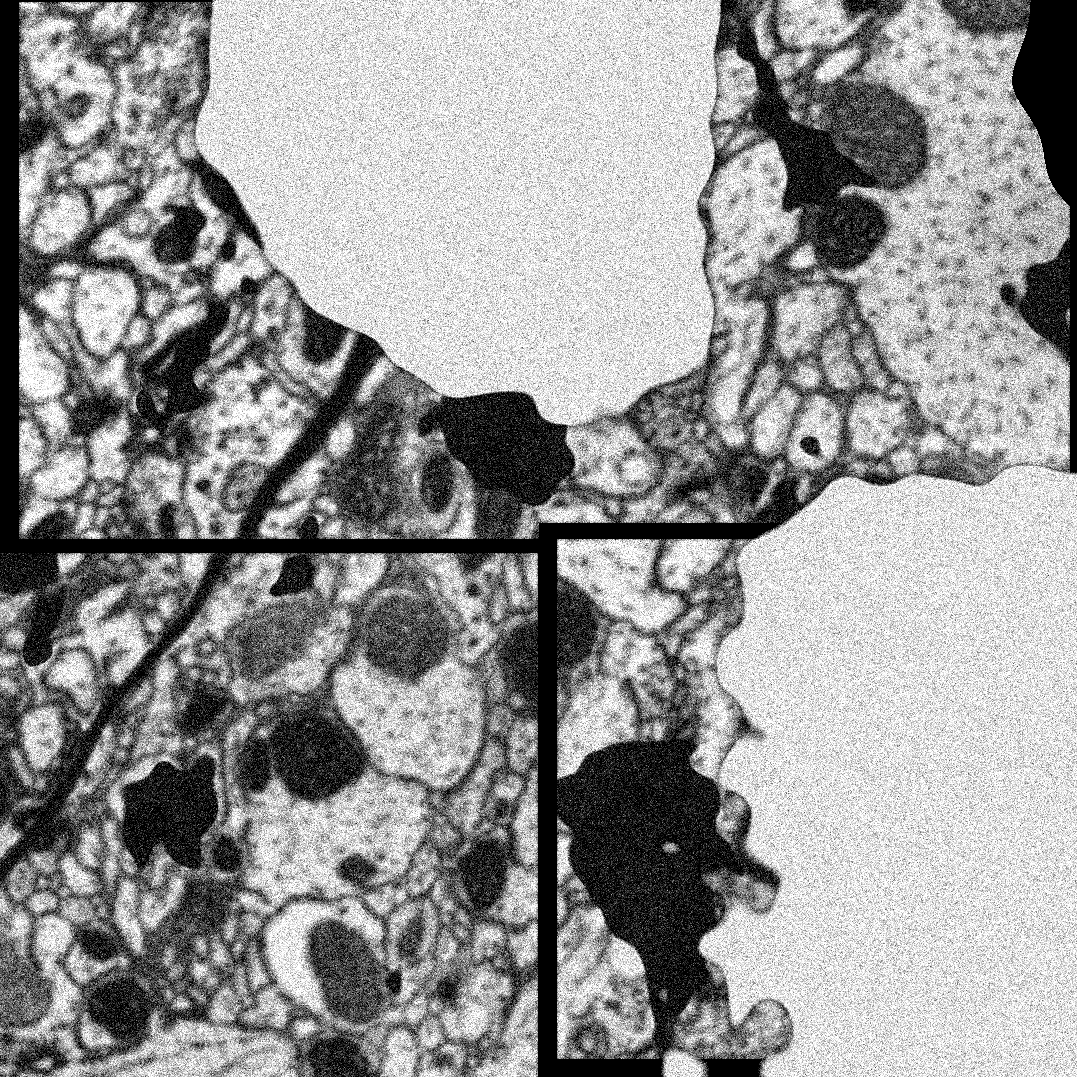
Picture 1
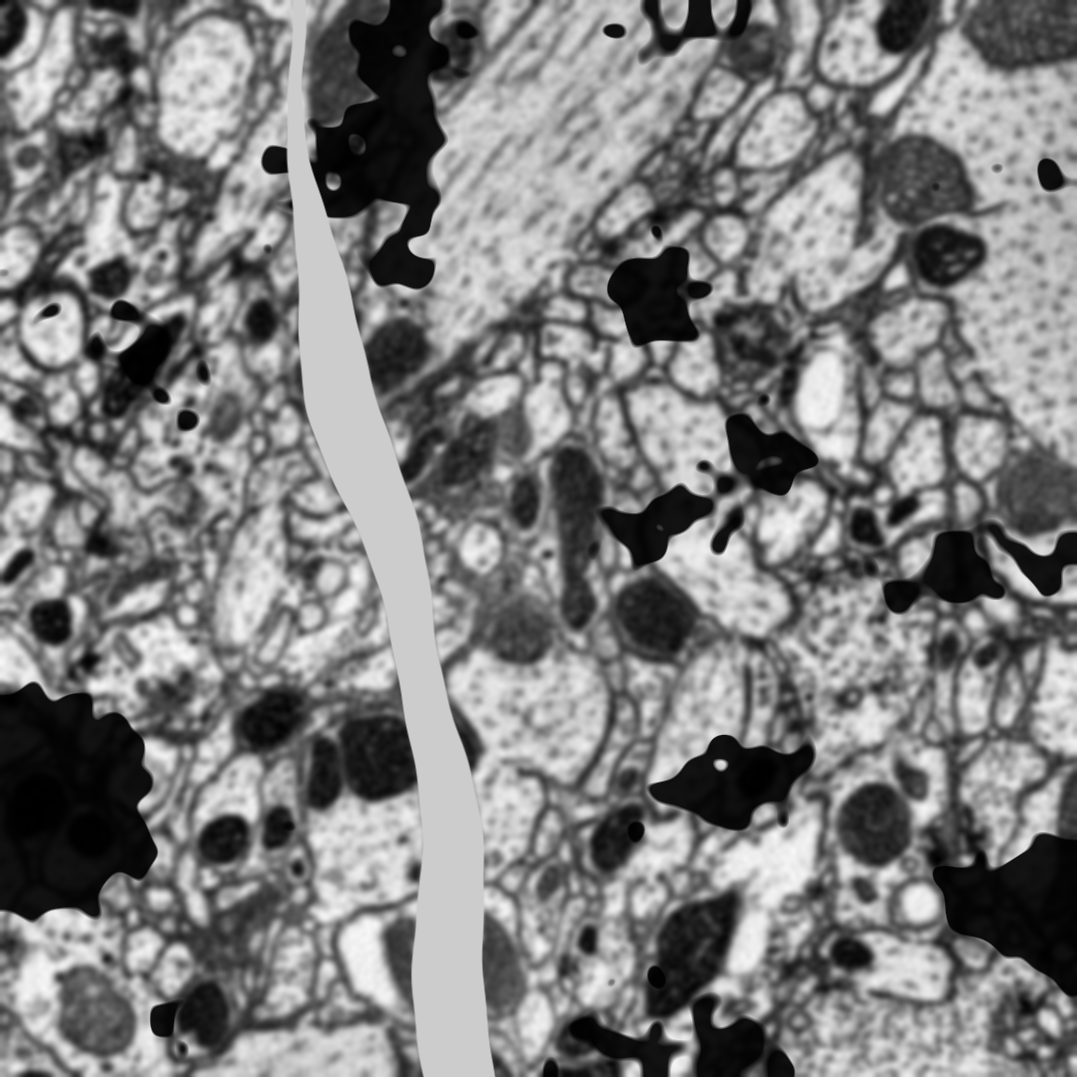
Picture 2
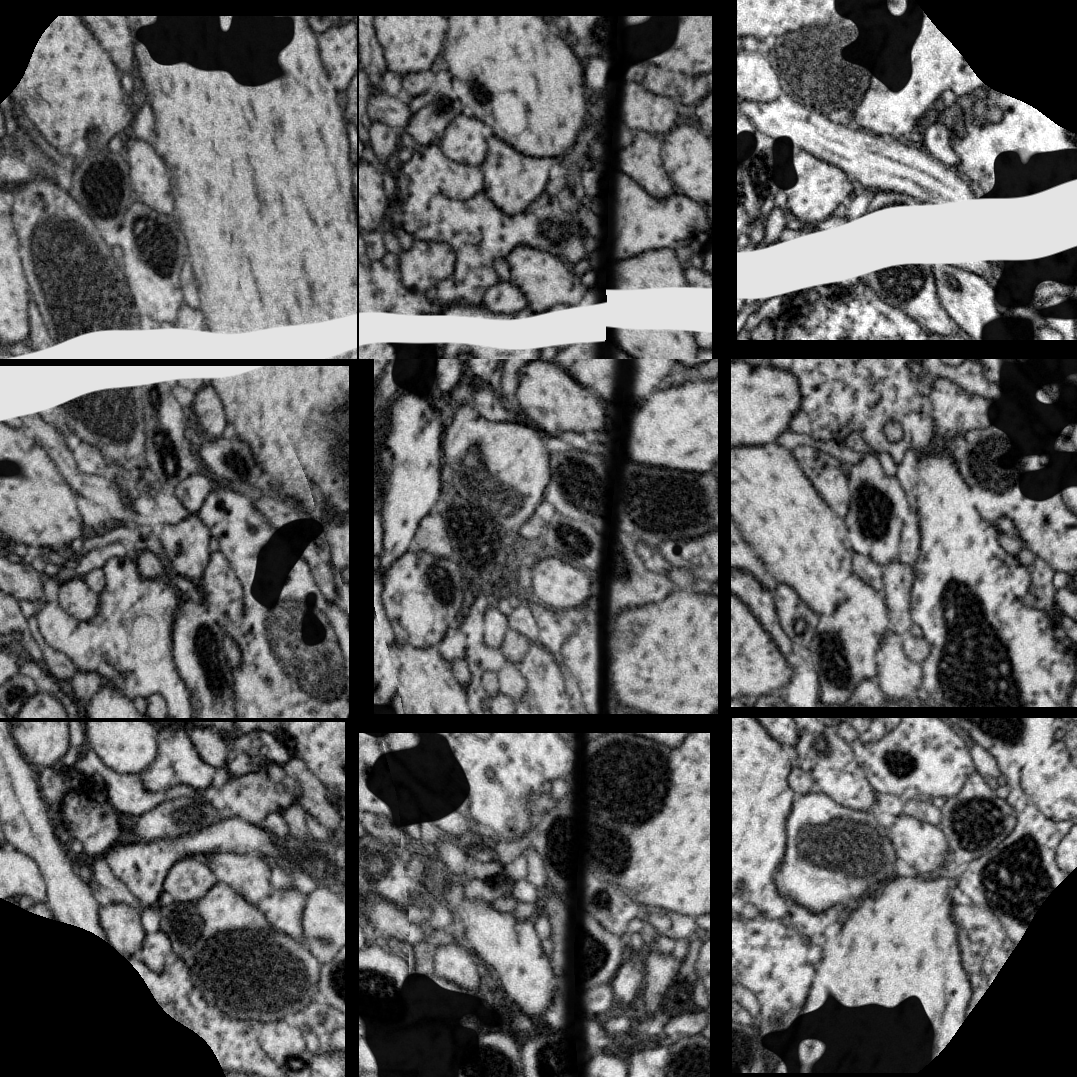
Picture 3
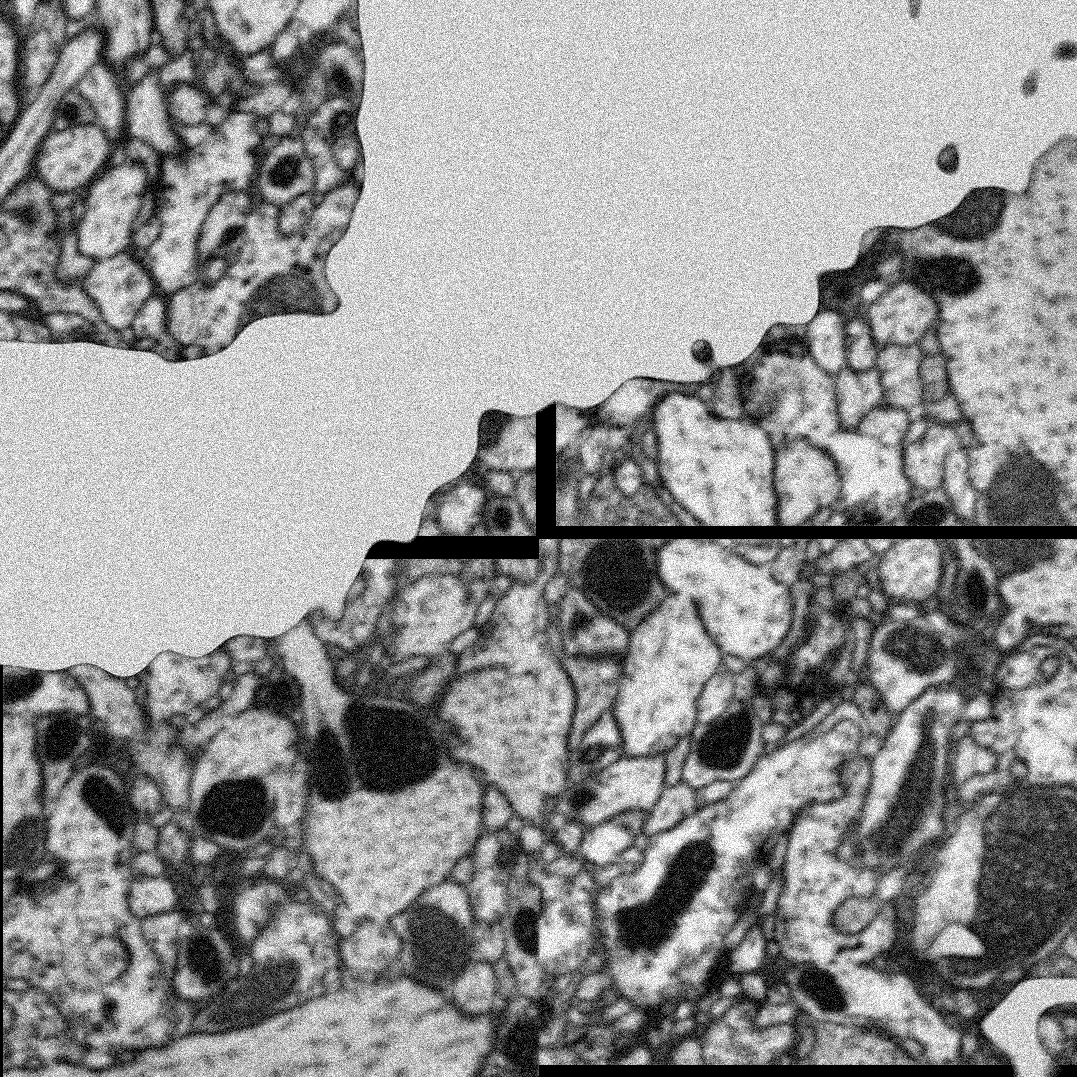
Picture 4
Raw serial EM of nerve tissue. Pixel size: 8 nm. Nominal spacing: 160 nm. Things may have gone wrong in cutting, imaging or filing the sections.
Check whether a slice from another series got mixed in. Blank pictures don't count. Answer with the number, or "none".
none

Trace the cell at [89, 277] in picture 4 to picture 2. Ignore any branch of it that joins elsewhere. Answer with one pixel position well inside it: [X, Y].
[64, 406]

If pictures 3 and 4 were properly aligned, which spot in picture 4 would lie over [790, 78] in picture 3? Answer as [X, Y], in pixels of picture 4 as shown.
[996, 494]

